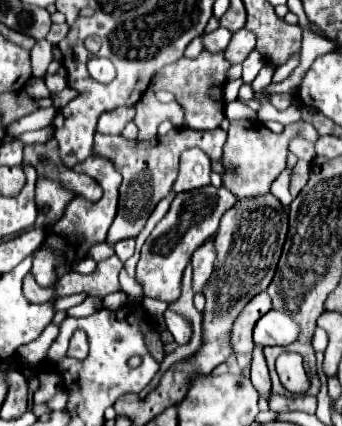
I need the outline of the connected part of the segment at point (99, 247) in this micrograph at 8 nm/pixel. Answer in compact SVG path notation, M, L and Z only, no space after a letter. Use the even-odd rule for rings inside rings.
M102 242L102 244L96 244L96 246L92 246L92 248L90 248L90 252L88 252L88 258L92 258L94 262L102 262L102 260L110 258L112 254L114 254L114 248L112 248L110 244Z

